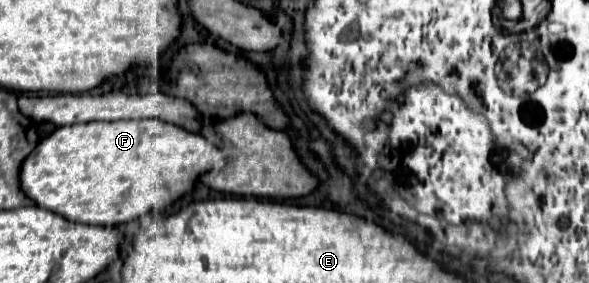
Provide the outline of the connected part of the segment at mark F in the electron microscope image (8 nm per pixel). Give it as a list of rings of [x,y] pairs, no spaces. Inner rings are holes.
[[[137,119],[137,121],[89,121],[89,123],[79,123],[79,125],[65,125],[65,127],[57,127],[49,137],[41,139],[39,145],[31,151],[29,157],[25,157],[25,161],[21,163],[19,169],[19,187],[25,193],[25,197],[29,197],[37,207],[49,209],[61,217],[65,217],[67,221],[73,223],[85,223],[85,225],[119,225],[119,223],[127,223],[143,213],[151,213],[151,211],[163,211],[165,207],[169,207],[175,199],[179,199],[183,193],[191,191],[197,177],[205,171],[209,171],[213,167],[213,163],[219,163],[223,159],[223,153],[211,145],[209,141],[205,141],[201,135],[189,133],[177,125],[169,125],[161,119]]]

